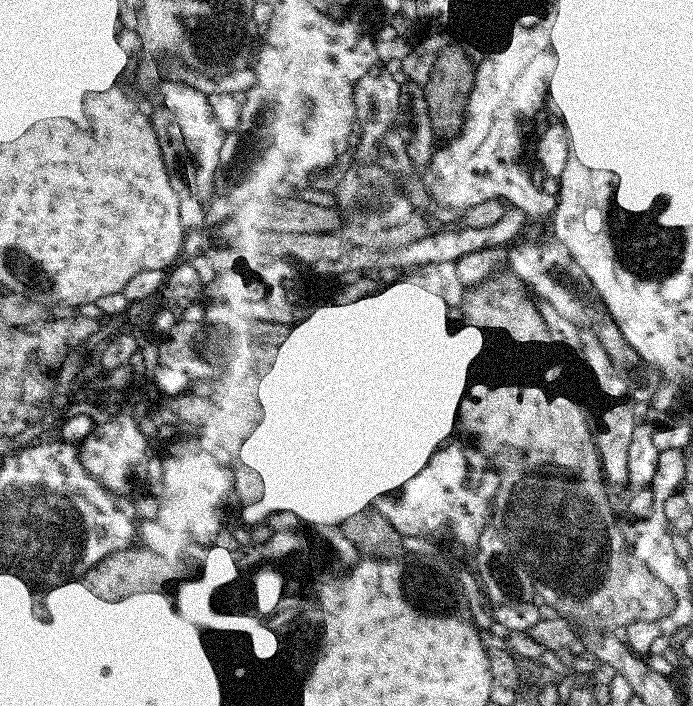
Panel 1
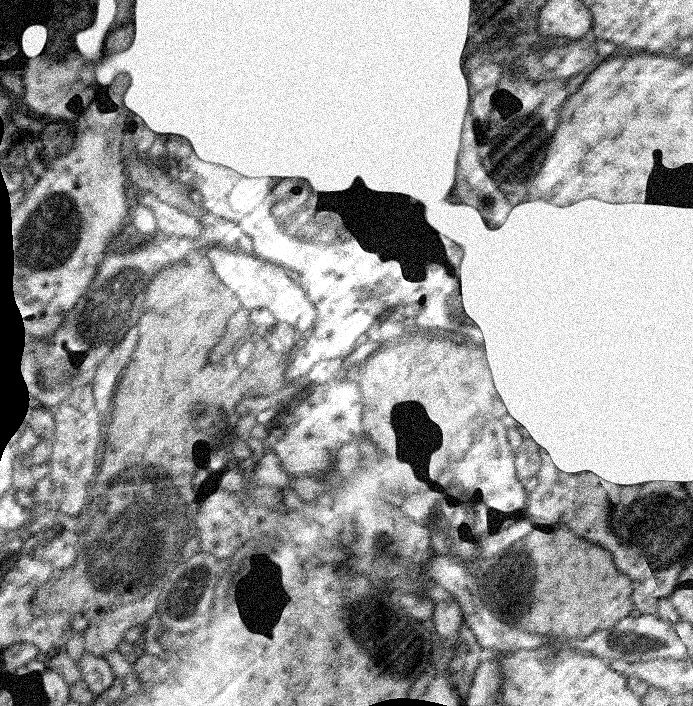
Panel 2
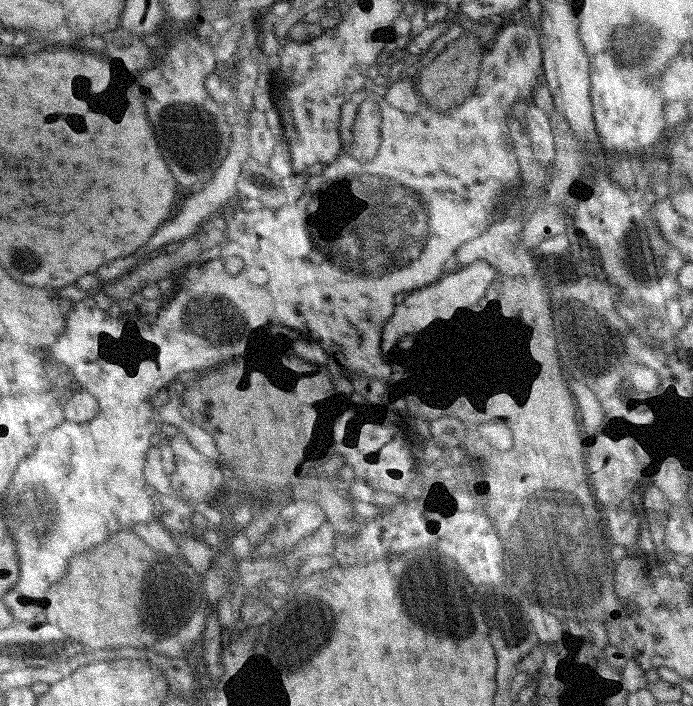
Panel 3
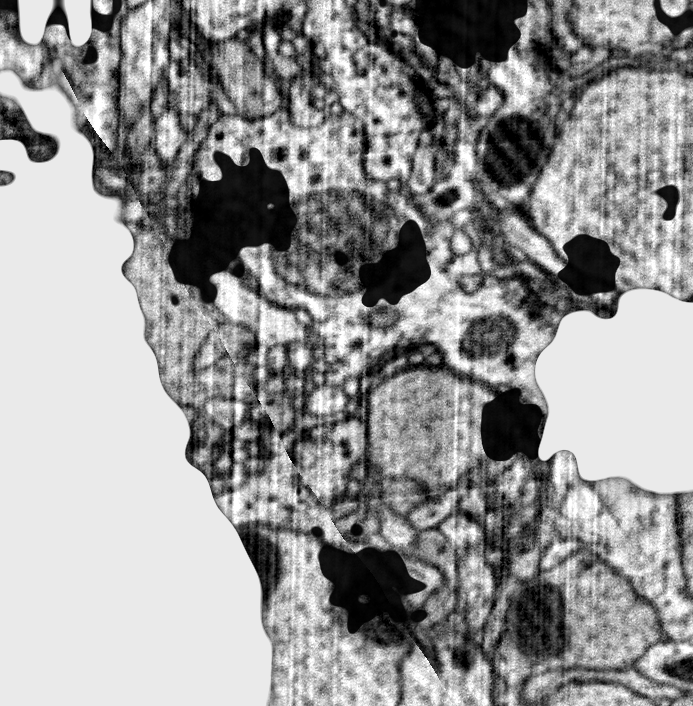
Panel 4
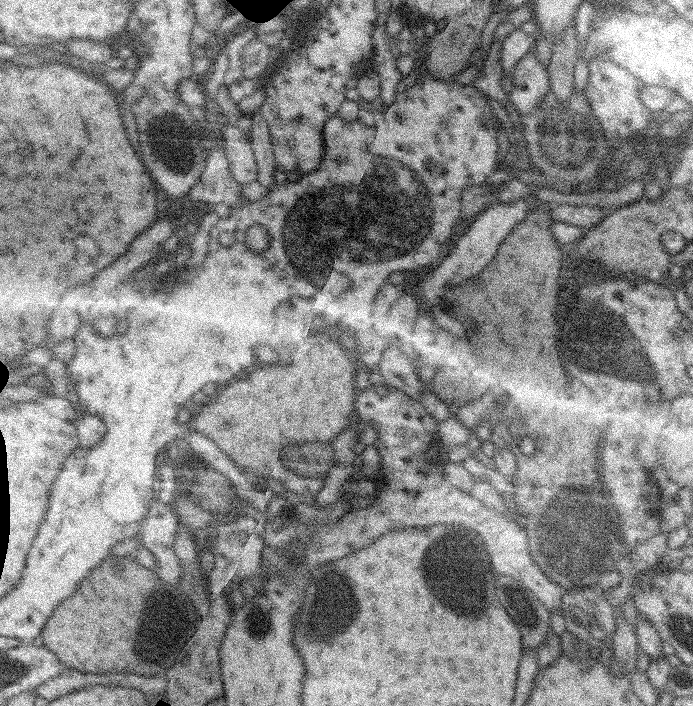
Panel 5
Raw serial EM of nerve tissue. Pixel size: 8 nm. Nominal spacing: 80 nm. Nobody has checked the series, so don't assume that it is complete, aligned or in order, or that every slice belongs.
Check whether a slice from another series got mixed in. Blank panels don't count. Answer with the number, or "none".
none

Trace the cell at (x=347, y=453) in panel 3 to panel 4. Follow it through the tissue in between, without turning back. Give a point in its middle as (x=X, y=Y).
(x=315, y=471)

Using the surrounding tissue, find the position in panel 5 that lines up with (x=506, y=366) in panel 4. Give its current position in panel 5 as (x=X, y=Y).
(x=200, y=367)

